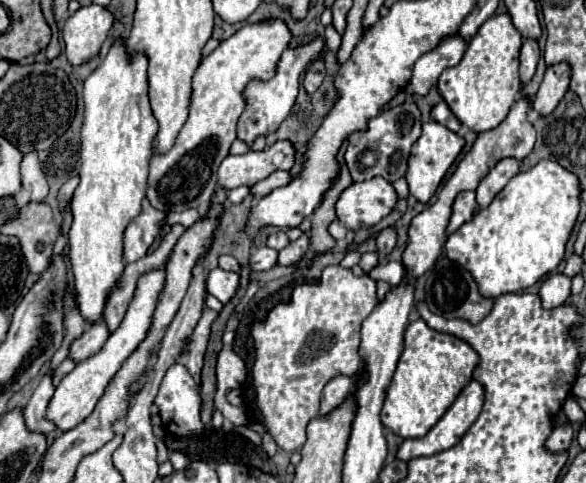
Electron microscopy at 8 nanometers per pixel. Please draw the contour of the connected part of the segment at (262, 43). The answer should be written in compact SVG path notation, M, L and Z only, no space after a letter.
M281 19L245 25L201 61L193 75L187 123L179 131L175 145L167 153L153 153L149 163L147 199L155 209L185 211L209 205L217 185L215 173L237 139L235 125L243 113L243 89L251 79L267 81L267 77L275 75L275 65L289 41L291 33Z

